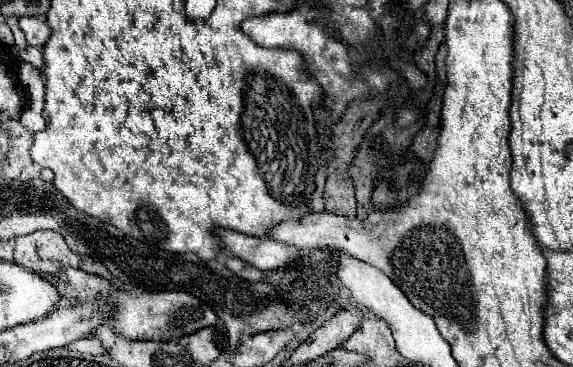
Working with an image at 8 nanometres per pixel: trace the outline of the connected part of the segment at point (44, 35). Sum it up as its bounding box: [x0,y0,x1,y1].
[20,16,50,48]

